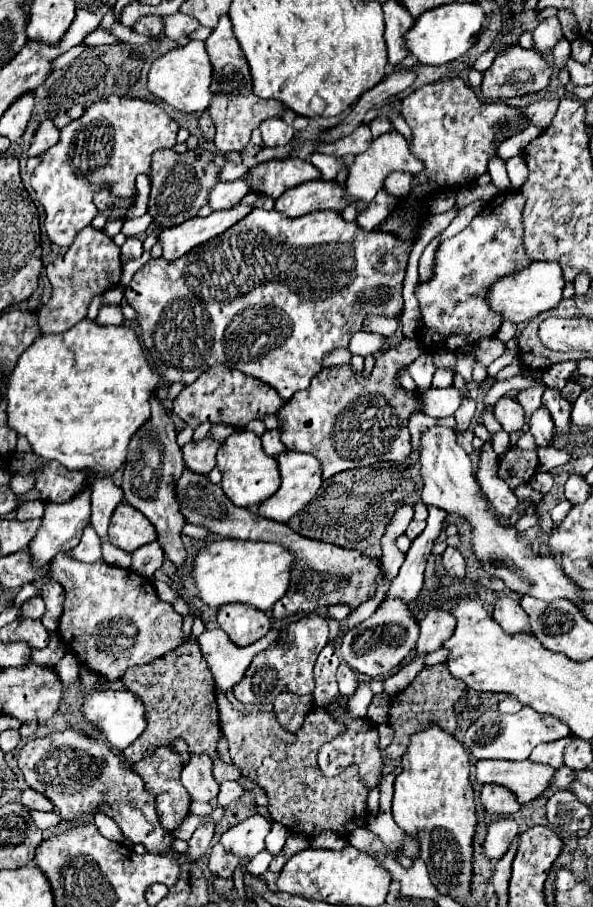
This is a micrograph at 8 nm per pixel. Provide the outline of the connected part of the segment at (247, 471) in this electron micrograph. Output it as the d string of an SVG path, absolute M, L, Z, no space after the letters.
M235 430L219 448L217 452L217 468L223 474L221 488L225 496L235 506L253 506L261 504L269 496L273 496L281 484L277 460L267 456L261 446L261 438L249 430Z

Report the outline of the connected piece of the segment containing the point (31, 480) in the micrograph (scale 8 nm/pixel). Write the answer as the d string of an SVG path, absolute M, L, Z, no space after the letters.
M14 474L11 478L11 490L17 494L25 494L34 488L35 478L33 475L22 476Z

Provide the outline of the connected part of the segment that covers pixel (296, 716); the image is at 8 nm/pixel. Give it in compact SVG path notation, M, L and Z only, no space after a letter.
M283 692L275 698L275 714L279 718L279 722L295 732L301 728L305 714L313 708L313 700L311 696L295 696L289 692Z

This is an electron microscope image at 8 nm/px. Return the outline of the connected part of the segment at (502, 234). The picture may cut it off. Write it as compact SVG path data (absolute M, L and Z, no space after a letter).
M503 192L489 200L465 230L439 244L431 278L427 282L419 280L415 288L423 320L419 340L425 352L457 352L497 334L503 318L487 306L485 298L497 278L517 274L529 266L523 252L523 206L525 198L519 192Z

